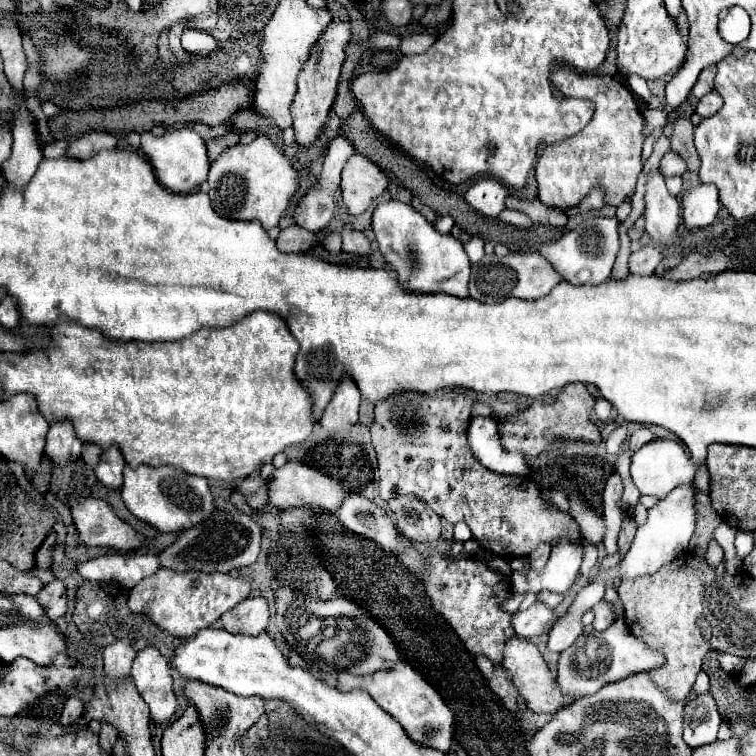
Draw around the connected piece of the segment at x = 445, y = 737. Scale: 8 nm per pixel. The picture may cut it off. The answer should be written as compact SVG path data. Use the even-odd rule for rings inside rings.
M399 661L395 669L377 671L371 675L351 675L347 671L341 671L337 677L337 689L367 691L383 711L387 711L395 721L399 721L399 725L405 729L411 741L443 753L449 751L453 737L453 713L447 707L447 703L441 699L441 695L411 665Z

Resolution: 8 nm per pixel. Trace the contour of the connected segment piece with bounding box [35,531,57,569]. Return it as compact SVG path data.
M49 531L49 535L45 537L45 543L41 543L41 547L37 549L37 555L35 555L35 563L39 569L51 569L51 549L55 547L55 541L57 541L57 535L55 531Z

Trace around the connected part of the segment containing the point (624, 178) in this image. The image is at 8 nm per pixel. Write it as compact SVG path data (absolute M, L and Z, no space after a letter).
M553 65L551 83L565 97L591 99L595 103L595 115L577 135L543 149L535 163L539 199L549 207L559 207L565 211L575 207L595 185L603 185L605 203L617 207L633 195L637 175L643 167L641 145L645 121L639 115L633 95L609 75L587 75L569 65Z

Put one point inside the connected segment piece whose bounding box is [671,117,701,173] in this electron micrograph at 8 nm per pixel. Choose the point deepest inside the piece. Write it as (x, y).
(682, 139)

